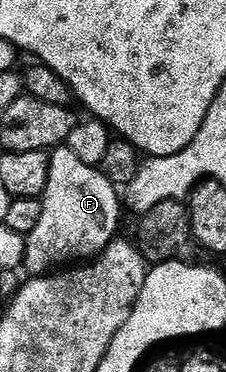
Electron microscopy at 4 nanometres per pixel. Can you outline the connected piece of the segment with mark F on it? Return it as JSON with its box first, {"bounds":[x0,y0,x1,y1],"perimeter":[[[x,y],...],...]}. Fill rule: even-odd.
{"bounds":[23,144,121,276],"perimeter":[[[66,144],[55,147],[50,151],[50,155],[49,184],[42,196],[41,221],[38,222],[37,228],[33,228],[31,234],[26,235],[27,255],[23,261],[26,269],[35,270],[31,272],[39,276],[46,275],[52,268],[79,264],[102,254],[108,244],[116,241],[118,234],[115,233],[119,230],[119,210],[121,211],[120,191],[103,175],[100,167],[82,162]]]}

